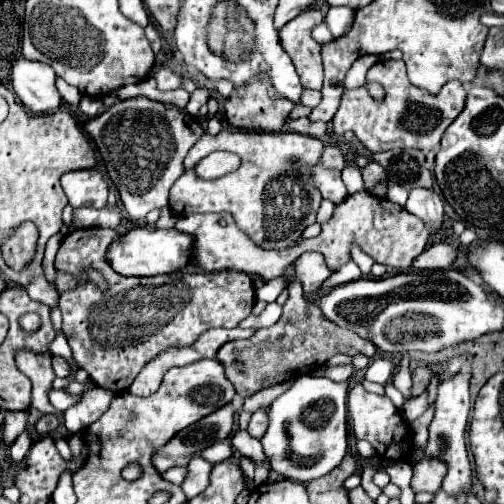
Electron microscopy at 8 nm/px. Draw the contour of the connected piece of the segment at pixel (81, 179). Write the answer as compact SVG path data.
M70 171L62 175L62 187L72 207L106 207L108 185L98 171Z

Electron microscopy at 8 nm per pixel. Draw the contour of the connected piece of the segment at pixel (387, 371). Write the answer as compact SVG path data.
M374 359L366 369L366 379L374 383L390 383L396 371L396 363L392 359Z

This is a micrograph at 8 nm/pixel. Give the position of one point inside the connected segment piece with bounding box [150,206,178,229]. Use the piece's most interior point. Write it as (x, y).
(167, 220)

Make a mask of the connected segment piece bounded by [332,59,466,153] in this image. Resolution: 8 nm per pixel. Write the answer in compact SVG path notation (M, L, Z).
M392 59L378 61L368 71L366 77L368 77L368 81L378 81L384 87L386 97L380 101L372 99L372 95L368 93L366 87L344 91L342 103L332 119L332 125L334 125L336 135L354 131L358 141L364 147L368 147L368 151L372 151L372 153L388 151L394 147L434 151L434 149L438 149L448 123L452 123L452 119L456 119L456 115L460 115L460 111L464 109L466 91L460 81L448 81L440 89L438 95L432 95L432 93L428 95L424 89L414 87L408 81L406 71L404 71L404 61L392 61Z

